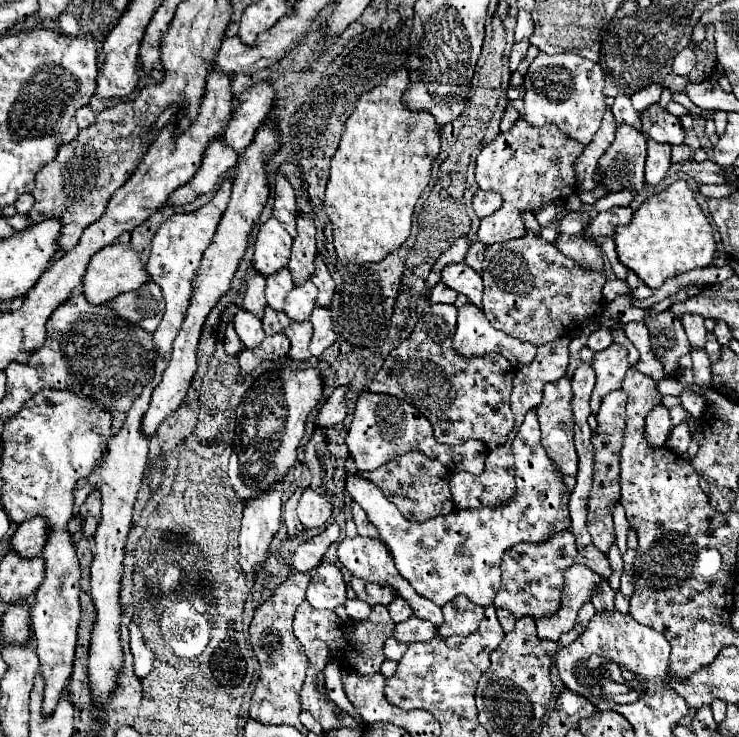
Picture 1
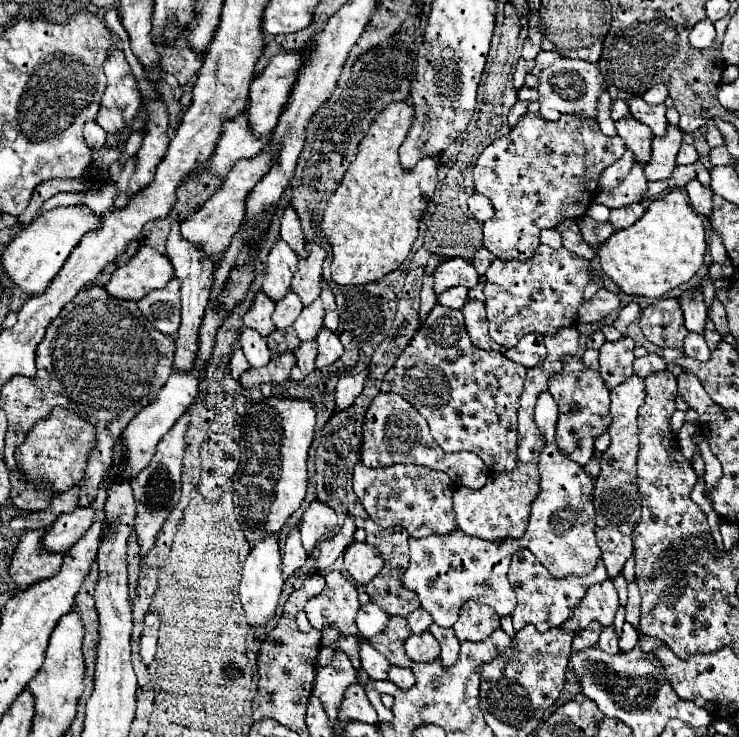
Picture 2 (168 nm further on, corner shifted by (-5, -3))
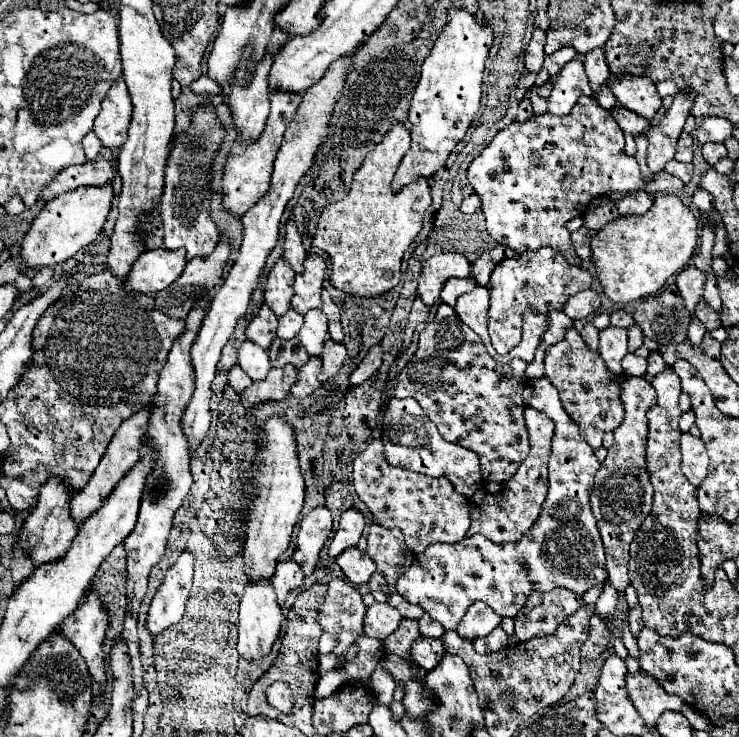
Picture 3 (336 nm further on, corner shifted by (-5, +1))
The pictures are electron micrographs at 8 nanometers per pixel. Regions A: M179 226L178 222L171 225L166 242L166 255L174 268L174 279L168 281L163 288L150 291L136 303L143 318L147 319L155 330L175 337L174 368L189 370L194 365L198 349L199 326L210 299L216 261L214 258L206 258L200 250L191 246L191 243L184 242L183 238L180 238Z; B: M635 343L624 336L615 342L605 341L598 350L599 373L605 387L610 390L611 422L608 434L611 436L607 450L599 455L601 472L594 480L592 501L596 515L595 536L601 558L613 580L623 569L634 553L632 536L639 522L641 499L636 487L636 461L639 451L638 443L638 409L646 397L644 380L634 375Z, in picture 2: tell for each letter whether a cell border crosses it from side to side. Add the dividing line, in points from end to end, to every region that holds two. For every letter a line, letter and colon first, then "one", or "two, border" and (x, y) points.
A: two, border (174, 278), (179, 281), (181, 302), (180, 319), (175, 336)
B: two, border (633, 373), (629, 378), (610, 390)

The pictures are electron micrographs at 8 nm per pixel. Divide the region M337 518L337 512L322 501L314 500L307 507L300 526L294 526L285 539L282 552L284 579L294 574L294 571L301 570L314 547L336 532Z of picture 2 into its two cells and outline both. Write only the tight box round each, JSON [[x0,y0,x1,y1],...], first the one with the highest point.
[[300,500,337,554],[282,526,308,578]]

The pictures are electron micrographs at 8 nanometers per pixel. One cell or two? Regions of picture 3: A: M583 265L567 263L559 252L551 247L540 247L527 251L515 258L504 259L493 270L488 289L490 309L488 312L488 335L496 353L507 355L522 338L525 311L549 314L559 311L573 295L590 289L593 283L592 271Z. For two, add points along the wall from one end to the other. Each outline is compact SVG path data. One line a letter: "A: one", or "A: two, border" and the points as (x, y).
A: one

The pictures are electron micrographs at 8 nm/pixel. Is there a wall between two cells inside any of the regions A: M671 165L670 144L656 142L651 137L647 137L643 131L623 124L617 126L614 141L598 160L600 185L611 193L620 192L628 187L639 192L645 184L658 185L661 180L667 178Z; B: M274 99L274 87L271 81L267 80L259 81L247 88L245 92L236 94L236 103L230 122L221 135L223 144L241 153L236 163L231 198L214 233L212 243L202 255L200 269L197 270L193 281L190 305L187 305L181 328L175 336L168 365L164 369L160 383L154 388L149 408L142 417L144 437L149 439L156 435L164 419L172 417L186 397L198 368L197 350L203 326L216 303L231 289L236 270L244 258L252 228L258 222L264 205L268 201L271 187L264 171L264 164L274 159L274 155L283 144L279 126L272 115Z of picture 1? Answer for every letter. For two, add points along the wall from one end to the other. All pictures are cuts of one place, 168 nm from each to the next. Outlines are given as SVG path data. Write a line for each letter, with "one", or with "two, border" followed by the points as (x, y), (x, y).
A: two, border (647, 137), (643, 171), (645, 183)
B: two, border (271, 114), (254, 132), (253, 138), (242, 153)

